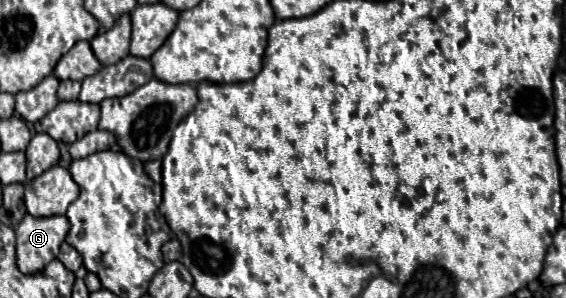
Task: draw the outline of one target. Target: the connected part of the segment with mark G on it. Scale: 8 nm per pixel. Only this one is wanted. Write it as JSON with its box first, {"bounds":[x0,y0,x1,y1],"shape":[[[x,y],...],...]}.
{"bounds":[16,214,70,274],"shape":[[[26,214],[16,226],[16,260],[22,274],[42,272],[60,250],[70,230],[66,216],[34,218]]]}

